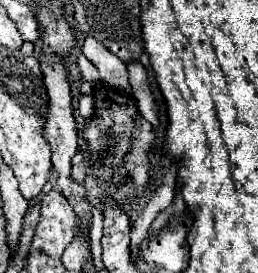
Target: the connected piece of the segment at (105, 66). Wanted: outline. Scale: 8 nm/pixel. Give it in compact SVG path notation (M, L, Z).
M86 37L84 45L82 45L82 53L86 55L86 59L100 71L100 79L106 83L106 85L112 85L116 89L122 89L126 91L128 95L132 93L130 91L130 85L128 85L128 75L126 75L126 65L114 55L114 53L108 53L108 49L104 49L96 39L92 37Z

